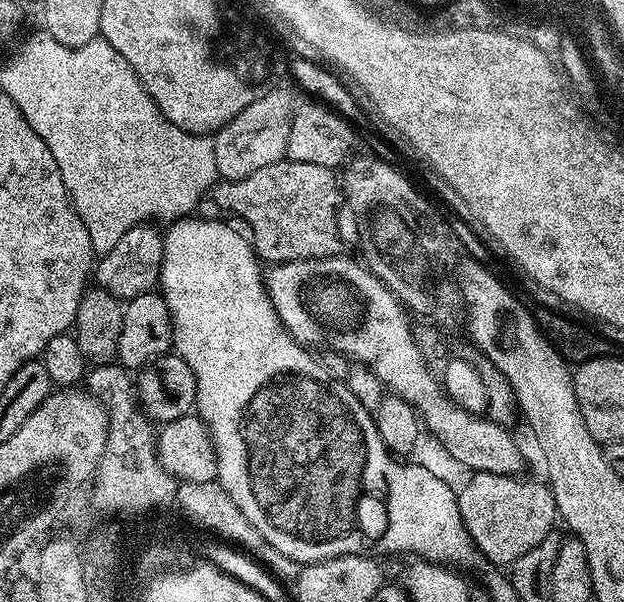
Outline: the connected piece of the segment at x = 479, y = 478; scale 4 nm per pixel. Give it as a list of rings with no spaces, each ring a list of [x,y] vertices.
[[[479,471],[468,476],[465,488],[457,495],[465,532],[472,539],[474,548],[490,559],[490,564],[511,565],[548,535],[554,534],[553,522],[558,522],[553,489],[548,482],[537,479],[521,479],[520,474],[500,475]]]

